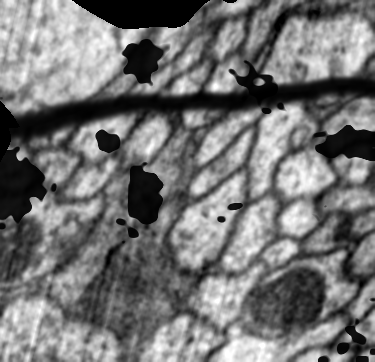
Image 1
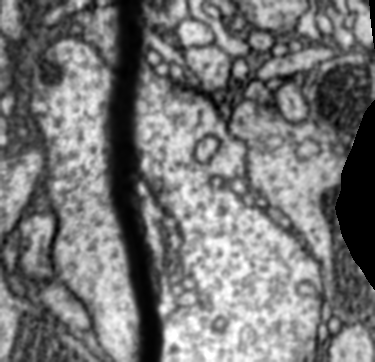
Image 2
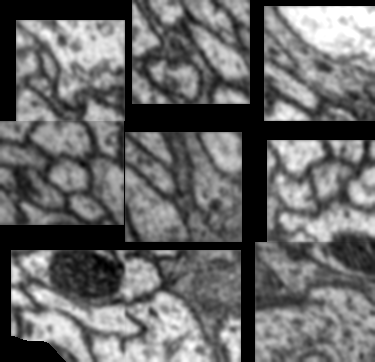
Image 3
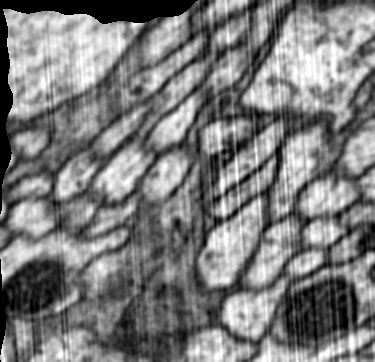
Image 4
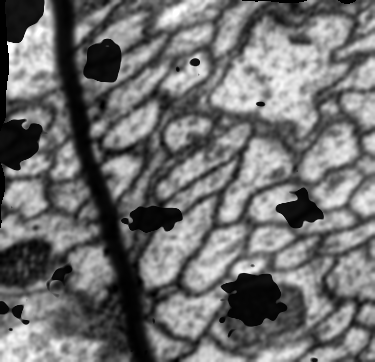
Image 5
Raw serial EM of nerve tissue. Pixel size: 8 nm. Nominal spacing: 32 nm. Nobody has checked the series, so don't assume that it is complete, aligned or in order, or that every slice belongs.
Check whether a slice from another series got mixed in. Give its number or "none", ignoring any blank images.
2

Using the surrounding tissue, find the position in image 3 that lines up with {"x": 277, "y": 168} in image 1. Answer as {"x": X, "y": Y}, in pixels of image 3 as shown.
{"x": 87, "y": 130}

